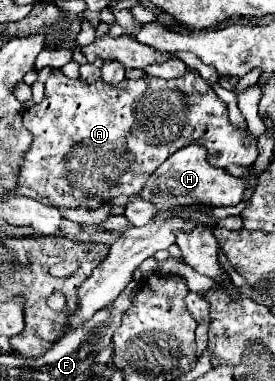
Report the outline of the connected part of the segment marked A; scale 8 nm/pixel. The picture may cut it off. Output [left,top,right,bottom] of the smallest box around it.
[17,70,259,208]

